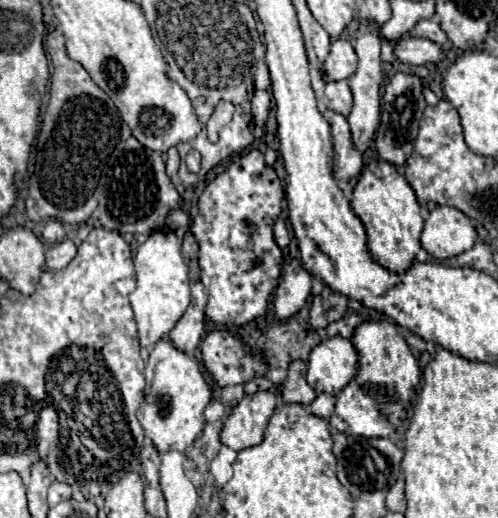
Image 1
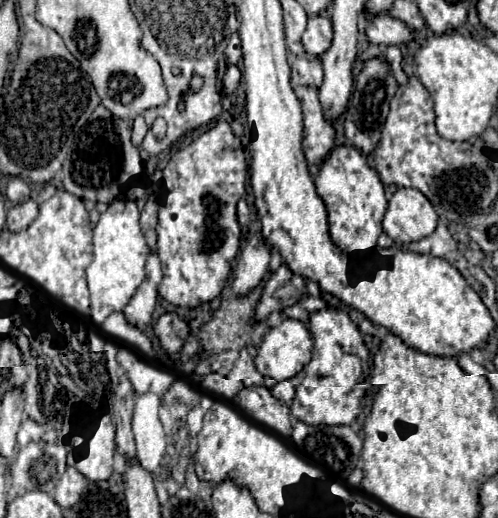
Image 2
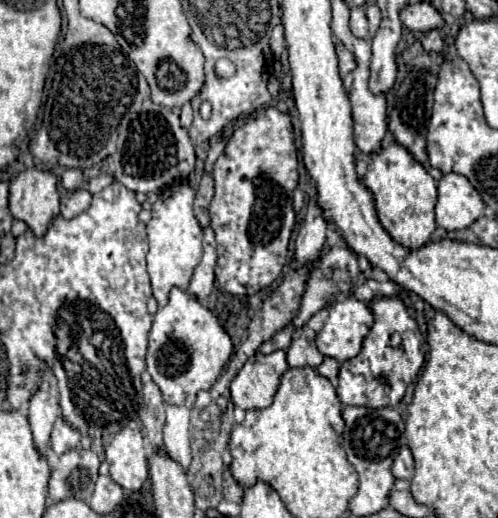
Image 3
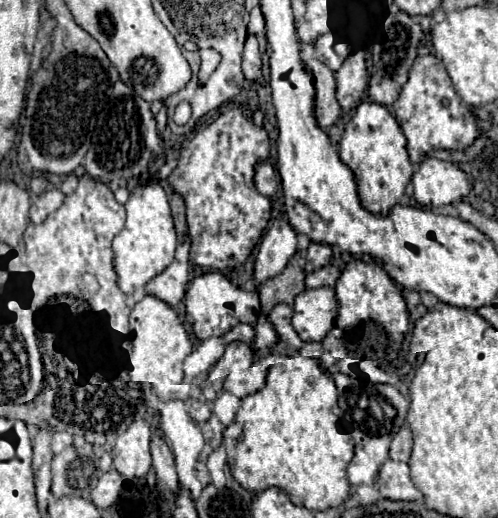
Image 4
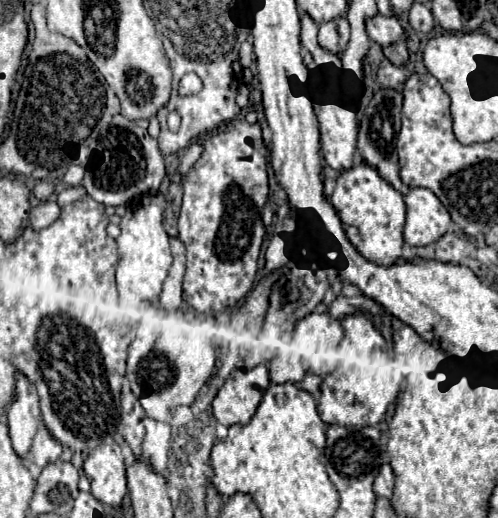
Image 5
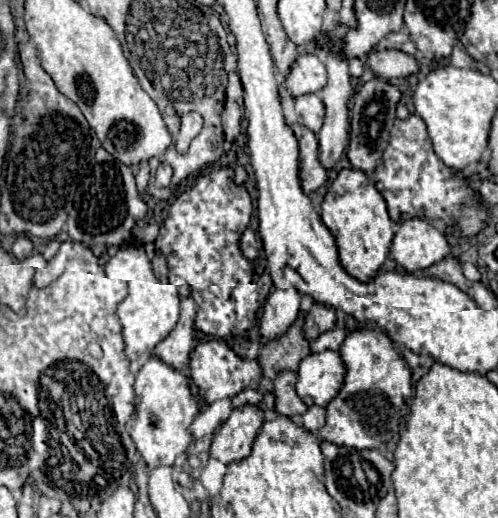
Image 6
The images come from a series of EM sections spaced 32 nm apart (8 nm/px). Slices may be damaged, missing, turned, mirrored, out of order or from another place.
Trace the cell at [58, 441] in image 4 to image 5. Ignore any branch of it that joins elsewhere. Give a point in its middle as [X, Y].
[45, 448]

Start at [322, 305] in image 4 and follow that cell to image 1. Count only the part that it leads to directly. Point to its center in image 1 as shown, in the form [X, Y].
[331, 368]

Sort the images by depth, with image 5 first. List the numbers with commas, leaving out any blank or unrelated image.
5, 3, 2, 1, 6, 4

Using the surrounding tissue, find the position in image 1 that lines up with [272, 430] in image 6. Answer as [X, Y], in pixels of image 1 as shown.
[281, 418]

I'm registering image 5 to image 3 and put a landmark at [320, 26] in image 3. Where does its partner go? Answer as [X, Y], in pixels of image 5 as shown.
[290, 41]

